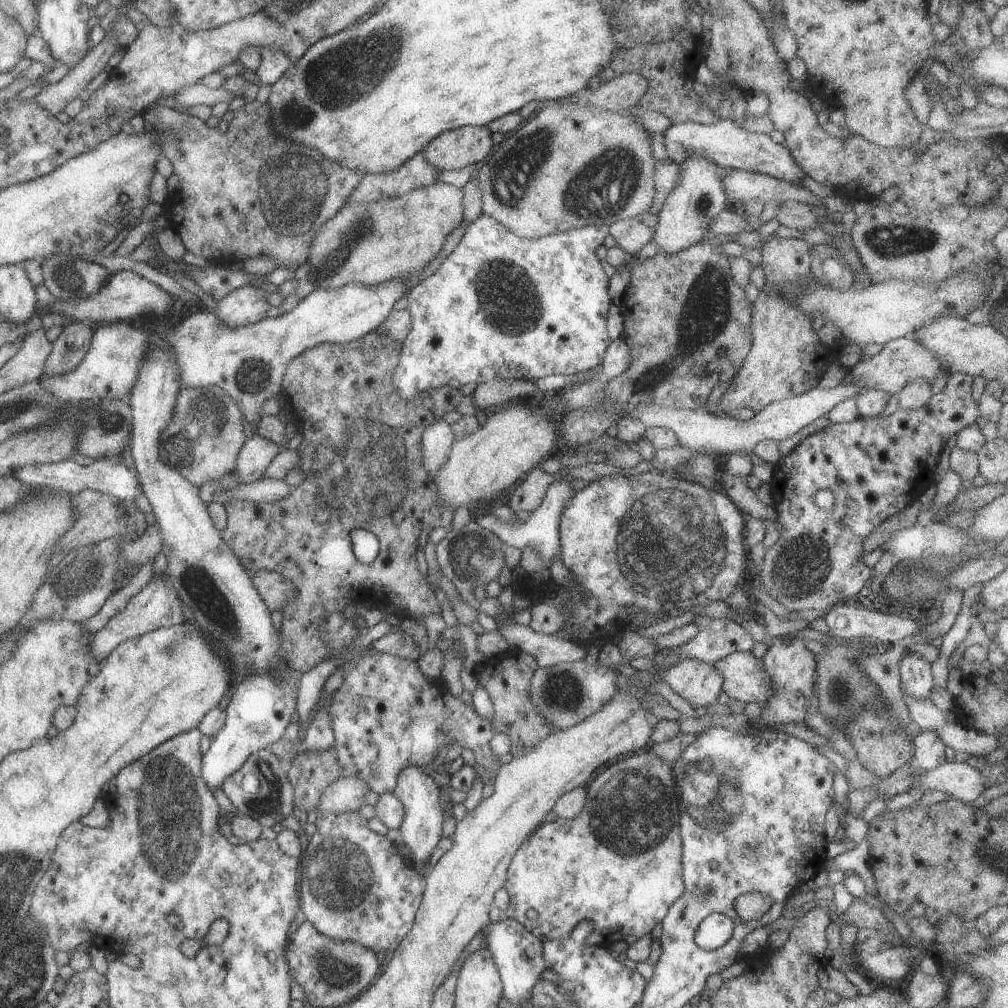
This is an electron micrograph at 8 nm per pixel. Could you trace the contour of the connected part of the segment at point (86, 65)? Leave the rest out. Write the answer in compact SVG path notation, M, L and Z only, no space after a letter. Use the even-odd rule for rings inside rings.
M104 34L103 40L92 46L92 49L75 66L69 68L57 83L48 84L35 95L33 100L57 118L63 118L63 108L85 89L107 64L107 60L117 50L117 40L109 34Z

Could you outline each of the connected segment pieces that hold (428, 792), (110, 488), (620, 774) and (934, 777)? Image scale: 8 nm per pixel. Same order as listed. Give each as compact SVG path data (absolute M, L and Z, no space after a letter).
M409 765L404 766L397 773L392 793L399 799L404 810L404 817L398 829L404 846L409 849L410 854L407 860L413 868L416 862L429 861L433 847L441 838L444 812L439 805L440 789L429 777L428 769Z
M99 457L86 466L78 465L70 459L56 463L24 464L12 470L12 477L27 487L46 486L52 491L63 491L70 495L83 489L91 489L118 499L132 501L135 496L143 493L136 469L131 470L121 460L107 457Z
M648 749L609 762L603 772L585 786L587 796L579 814L564 822L541 823L523 839L506 870L502 888L508 894L508 904L500 917L515 919L543 941L561 941L578 922L589 921L592 931L584 943L604 949L629 934L637 939L649 935L684 891L678 821L682 803L676 788L677 779L671 778L671 767Z
M946 762L930 771L923 771L913 786L922 790L940 790L959 799L971 803L986 788L983 775L964 762Z

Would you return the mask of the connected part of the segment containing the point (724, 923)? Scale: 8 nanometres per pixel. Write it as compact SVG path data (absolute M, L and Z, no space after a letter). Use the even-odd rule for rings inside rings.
M721 913L708 914L696 926L694 943L703 950L718 949L727 939L733 921Z

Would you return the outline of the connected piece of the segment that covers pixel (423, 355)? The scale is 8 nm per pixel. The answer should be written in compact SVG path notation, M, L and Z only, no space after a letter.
M483 214L477 216L470 224L467 224L458 245L442 260L435 272L406 292L407 310L410 314L410 331L402 341L398 363L391 377L397 394L403 400L409 400L421 391L445 385L447 380L451 380L451 378L457 380L461 385L474 384L477 386L492 380L535 381L537 378L549 374L569 375L595 368L602 361L605 349L611 341L606 329L606 314L612 304L608 295L608 277L595 257L595 248L602 244L607 235L608 226L587 225L546 234L536 239L524 239L515 236L511 230L493 217Z

